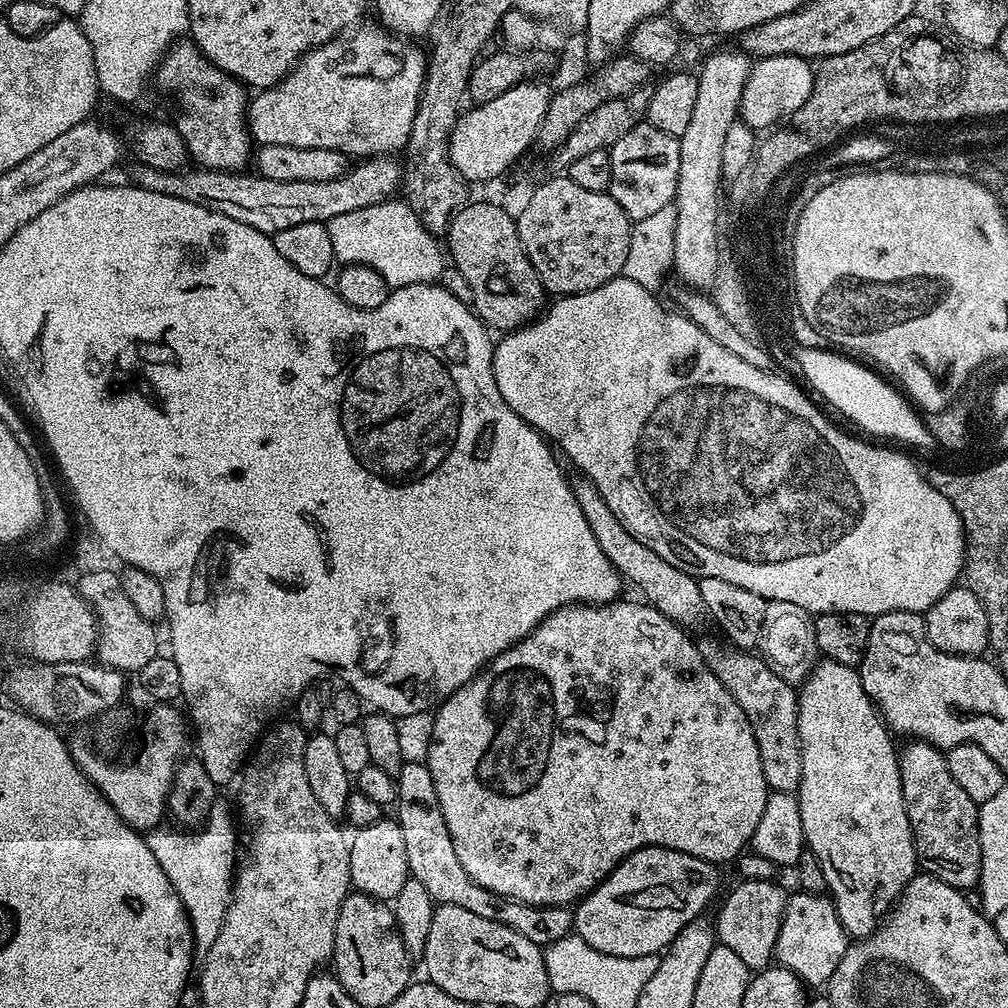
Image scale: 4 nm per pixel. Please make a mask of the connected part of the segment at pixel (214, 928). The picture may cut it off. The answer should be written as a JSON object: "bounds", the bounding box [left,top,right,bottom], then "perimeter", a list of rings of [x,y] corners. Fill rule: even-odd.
{"bounds":[146,802,237,954],"perimeter":[[[217,802],[210,810],[207,822],[199,830],[164,827],[151,829],[146,839],[150,850],[154,850],[154,858],[158,858],[158,866],[166,870],[166,878],[170,878],[170,886],[174,886],[186,910],[192,927],[195,951],[204,954],[210,946],[214,946],[214,938],[222,934],[222,922],[232,900],[234,865],[237,863],[236,834],[232,830],[232,816],[224,802]]]}

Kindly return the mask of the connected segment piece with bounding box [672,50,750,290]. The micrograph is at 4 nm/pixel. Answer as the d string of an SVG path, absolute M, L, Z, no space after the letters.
M733 50L733 52L716 52L713 56L706 57L704 65L702 65L701 68L698 68L698 99L696 105L694 105L694 111L690 118L690 126L686 126L684 133L678 137L680 142L680 165L678 166L678 182L676 183L676 198L674 203L678 210L679 224L676 227L676 234L674 236L674 258L672 259L672 262L675 275L680 275L681 278L684 279L681 281L683 281L685 285L695 289L707 289L709 285L711 285L712 279L714 278L714 272L717 269L718 248L715 246L715 219L722 210L722 192L721 196L719 192L720 184L722 185L722 146L726 143L726 134L729 132L730 126L737 123L740 114L740 99L742 98L742 90L746 86L749 67L749 57L739 50Z

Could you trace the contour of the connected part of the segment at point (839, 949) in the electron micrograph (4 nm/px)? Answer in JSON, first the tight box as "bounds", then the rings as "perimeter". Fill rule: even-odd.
{"bounds":[774,890,850,985],"perimeter":[[[796,890],[793,896],[791,893],[785,899],[774,960],[779,967],[798,974],[805,985],[827,985],[834,970],[838,970],[838,962],[842,962],[842,954],[846,954],[849,943],[850,937],[838,918],[831,895]]]}

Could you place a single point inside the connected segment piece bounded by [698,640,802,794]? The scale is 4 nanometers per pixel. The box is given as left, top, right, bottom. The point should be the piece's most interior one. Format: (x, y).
(769, 702)

